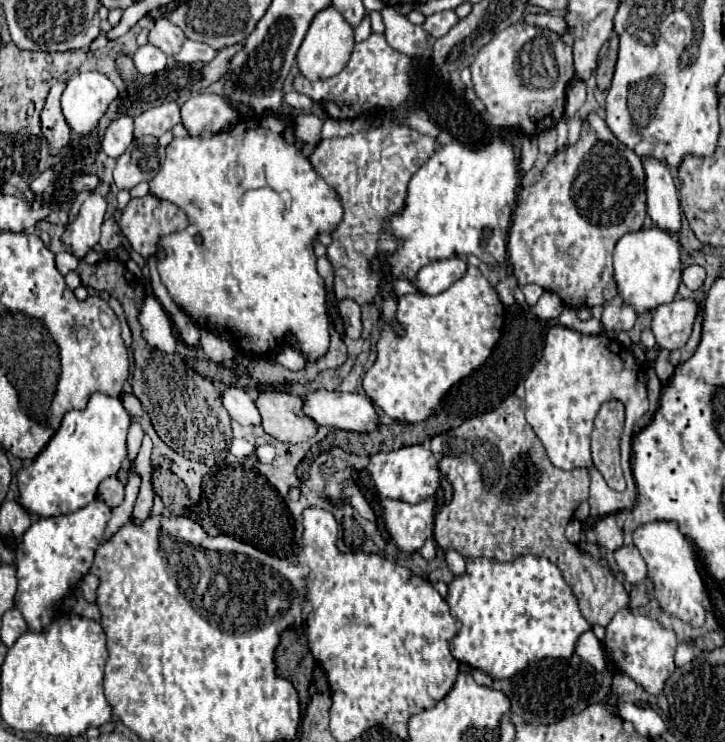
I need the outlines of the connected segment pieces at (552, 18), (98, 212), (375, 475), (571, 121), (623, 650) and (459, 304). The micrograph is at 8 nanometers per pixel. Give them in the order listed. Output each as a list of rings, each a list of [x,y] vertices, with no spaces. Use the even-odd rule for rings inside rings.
[[[546,13],[546,15],[526,15],[524,21],[526,23],[532,23],[532,25],[548,27],[550,31],[560,33],[560,35],[570,33],[570,25],[568,25],[568,21],[562,15],[550,15],[550,13]]]
[[[90,193],[90,197],[82,203],[76,219],[66,227],[62,241],[72,247],[78,259],[82,259],[98,243],[106,207],[106,197],[100,193]]]
[[[410,445],[390,453],[376,453],[370,457],[368,473],[380,495],[390,499],[400,499],[406,503],[418,503],[424,497],[432,497],[438,489],[438,479],[440,479],[438,461],[434,459],[432,451],[424,445]]]
[[[578,113],[576,115],[564,115],[564,119],[568,119],[568,141],[570,143],[576,143],[580,139],[584,119]]]
[[[628,607],[620,609],[606,627],[604,647],[614,663],[616,671],[628,675],[638,687],[642,687],[648,695],[660,695],[666,679],[676,669],[674,651],[678,645],[678,637],[672,629],[660,625],[660,621],[650,619],[648,615],[636,615]]]
[[[478,267],[466,269],[464,277],[460,277],[454,285],[450,285],[444,293],[434,297],[430,295],[404,295],[398,301],[396,321],[404,327],[404,335],[398,335],[390,323],[382,325],[380,339],[378,339],[378,359],[372,369],[364,375],[362,387],[364,393],[372,399],[376,407],[380,407],[386,415],[394,421],[418,423],[434,415],[442,409],[444,395],[464,377],[468,377],[474,369],[478,369],[492,353],[496,341],[500,339],[504,317],[504,305],[496,293],[496,289],[488,283]]]

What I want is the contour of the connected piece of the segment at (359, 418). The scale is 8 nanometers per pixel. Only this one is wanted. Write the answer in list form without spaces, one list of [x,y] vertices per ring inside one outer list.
[[[312,389],[302,395],[302,413],[316,425],[346,431],[372,431],[378,425],[374,405],[366,395]]]

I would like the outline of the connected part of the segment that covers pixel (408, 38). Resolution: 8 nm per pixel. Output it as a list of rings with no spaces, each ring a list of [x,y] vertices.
[[[392,7],[382,9],[382,19],[386,25],[388,45],[408,57],[420,57],[426,51],[426,31],[420,25],[408,21],[408,17],[398,15]]]

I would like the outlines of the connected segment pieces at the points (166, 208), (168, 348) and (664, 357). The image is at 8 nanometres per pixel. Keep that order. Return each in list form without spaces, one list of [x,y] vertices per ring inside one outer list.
[[[146,195],[128,203],[122,213],[120,231],[130,241],[132,249],[148,261],[156,253],[156,243],[162,235],[180,231],[186,225],[186,215],[176,205]]]
[[[148,295],[144,299],[144,305],[140,309],[140,323],[144,327],[144,339],[152,347],[158,347],[166,353],[172,353],[176,349],[178,335],[174,323],[154,295]]]
[[[660,349],[660,357],[658,357],[658,361],[656,361],[656,375],[658,375],[658,379],[662,381],[662,383],[668,383],[668,379],[672,377],[672,373],[674,373],[674,365],[670,363],[670,351],[668,349]]]

